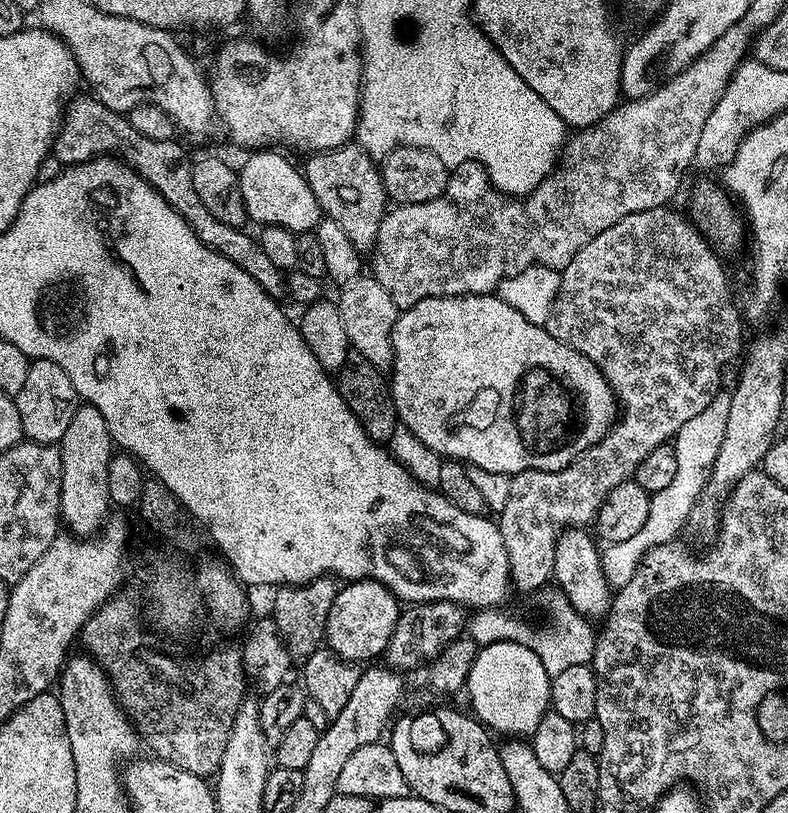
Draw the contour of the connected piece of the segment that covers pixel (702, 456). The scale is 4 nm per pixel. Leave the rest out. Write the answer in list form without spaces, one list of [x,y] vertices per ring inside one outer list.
[[[717,395],[716,399],[710,402],[710,406],[702,410],[702,414],[690,418],[690,422],[686,422],[686,426],[678,430],[674,437],[678,470],[675,471],[674,478],[671,479],[670,486],[666,486],[666,490],[651,493],[646,524],[642,526],[642,530],[638,530],[638,534],[634,534],[634,538],[626,538],[626,542],[614,542],[601,551],[600,562],[604,577],[614,590],[626,586],[626,582],[634,578],[640,560],[650,549],[659,544],[673,543],[680,528],[682,530],[685,527],[692,507],[696,505],[708,485],[708,475],[712,473],[714,458],[718,458],[718,450],[722,446],[726,430],[728,401],[727,395]]]

